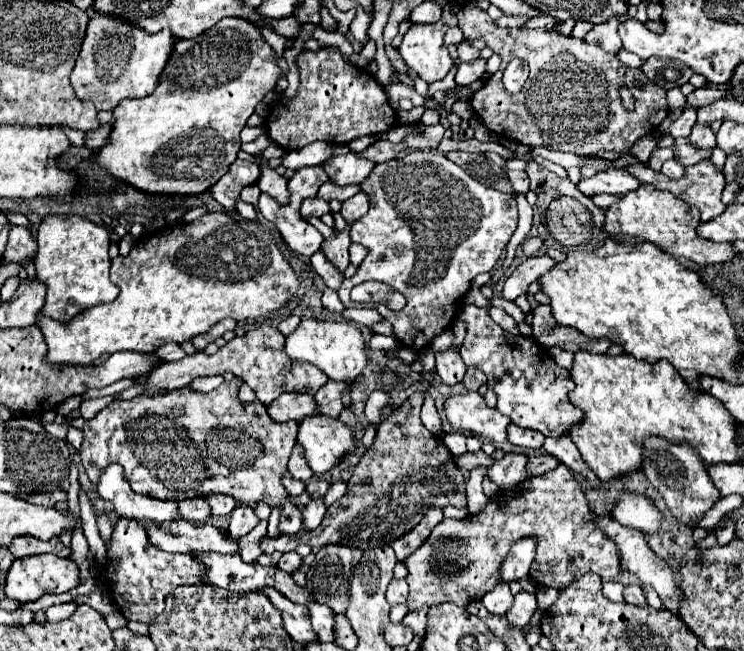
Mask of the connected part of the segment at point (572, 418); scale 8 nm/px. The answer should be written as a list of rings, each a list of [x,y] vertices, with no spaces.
[[[463,305],[459,311],[459,319],[463,319],[467,323],[467,335],[465,335],[465,343],[461,347],[461,357],[465,361],[467,367],[477,367],[487,375],[487,387],[491,391],[495,391],[497,395],[497,409],[499,413],[507,415],[515,425],[525,427],[525,429],[537,429],[541,431],[545,437],[563,437],[569,435],[569,429],[573,425],[579,425],[585,419],[585,413],[581,409],[577,409],[571,401],[569,401],[569,391],[575,389],[575,383],[571,379],[571,373],[563,367],[559,367],[553,357],[547,353],[545,347],[537,345],[533,337],[515,337],[507,331],[503,331],[491,317],[487,309],[475,307],[475,305]]]

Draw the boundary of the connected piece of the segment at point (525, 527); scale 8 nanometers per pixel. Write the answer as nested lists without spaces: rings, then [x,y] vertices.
[[[559,465],[557,469],[553,469],[545,475],[531,477],[513,495],[499,493],[499,495],[491,497],[487,507],[477,515],[471,515],[461,521],[443,519],[441,525],[437,525],[433,529],[433,533],[429,535],[425,545],[421,545],[421,549],[417,549],[417,553],[413,553],[413,557],[409,557],[405,561],[405,565],[409,569],[409,575],[407,575],[407,583],[409,583],[407,607],[409,607],[409,611],[421,609],[425,605],[439,605],[445,601],[465,607],[467,603],[481,599],[481,595],[489,593],[500,581],[500,559],[503,559],[500,556],[506,554],[507,549],[521,537],[537,537],[536,556],[530,569],[530,577],[537,585],[561,589],[561,585],[569,585],[571,581],[575,581],[577,577],[583,577],[589,571],[597,573],[603,579],[605,577],[615,579],[623,571],[621,559],[619,559],[621,557],[619,549],[593,523],[593,511],[589,509],[585,493],[583,493],[579,481],[575,479],[573,471],[567,465]]]

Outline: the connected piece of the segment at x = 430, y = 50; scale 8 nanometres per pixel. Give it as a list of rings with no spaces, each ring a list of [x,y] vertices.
[[[443,7],[441,21],[433,25],[413,25],[403,35],[399,53],[405,63],[427,83],[445,79],[449,69],[455,65],[443,43],[449,25],[457,25],[457,19],[449,13],[449,7]]]

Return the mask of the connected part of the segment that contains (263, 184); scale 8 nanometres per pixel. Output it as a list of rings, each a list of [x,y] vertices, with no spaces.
[[[261,161],[263,167],[263,177],[257,183],[261,193],[271,195],[279,205],[287,205],[289,203],[289,191],[287,191],[287,179],[283,175],[279,175],[275,169],[267,167],[267,161]]]

